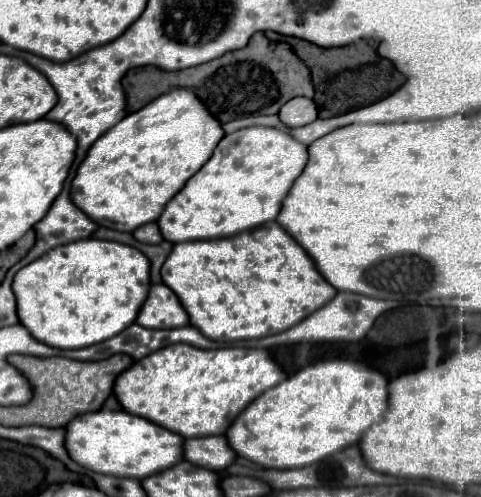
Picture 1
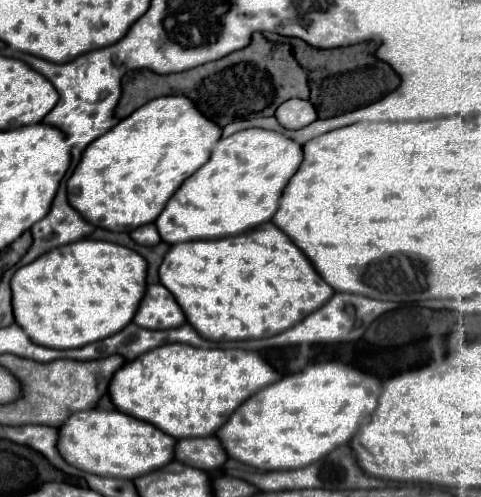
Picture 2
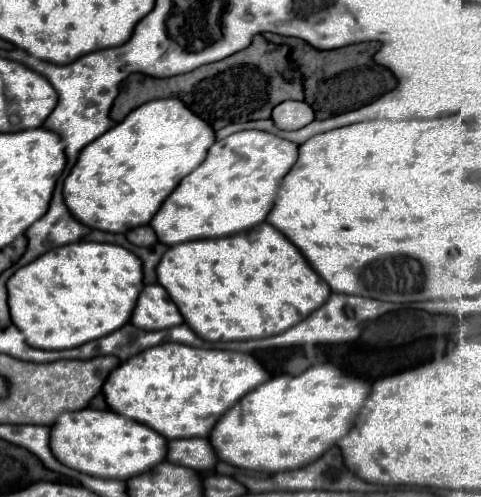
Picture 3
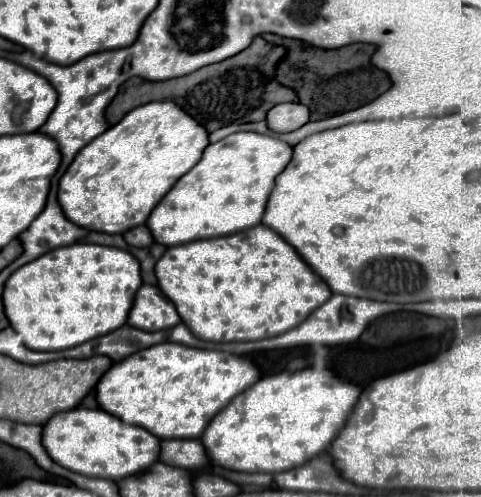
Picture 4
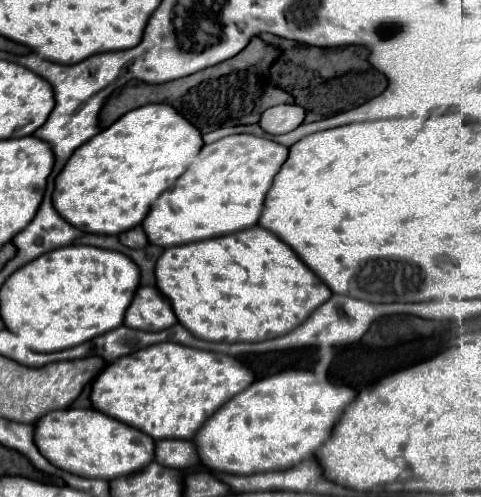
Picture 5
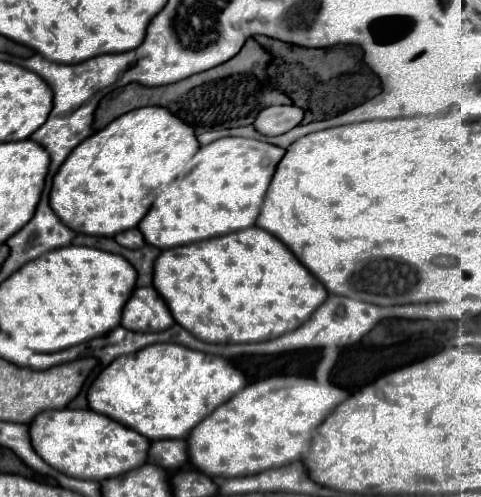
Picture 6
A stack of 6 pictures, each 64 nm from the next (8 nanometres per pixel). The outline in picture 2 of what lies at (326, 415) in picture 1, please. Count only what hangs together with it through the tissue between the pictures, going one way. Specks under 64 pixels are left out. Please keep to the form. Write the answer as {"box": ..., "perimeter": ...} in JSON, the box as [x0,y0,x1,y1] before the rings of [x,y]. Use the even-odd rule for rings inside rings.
{"box":[216,362,380,470],"perimeter":[[[318,362],[318,364],[310,364],[306,366],[302,372],[298,374],[290,374],[290,376],[284,376],[282,380],[278,380],[276,384],[270,384],[268,388],[262,388],[260,392],[256,392],[256,396],[252,396],[252,400],[246,400],[234,414],[232,418],[228,418],[228,424],[216,434],[220,438],[220,442],[224,444],[224,450],[228,452],[230,458],[236,458],[240,462],[246,462],[254,468],[260,468],[260,470],[292,470],[292,468],[304,468],[312,462],[316,462],[318,458],[324,458],[328,456],[334,448],[338,446],[344,446],[348,444],[356,432],[368,422],[368,416],[372,416],[372,412],[376,410],[376,404],[378,404],[378,396],[380,396],[380,380],[372,374],[366,374],[366,372],[360,372],[358,368],[350,366],[350,364],[344,364],[344,362]]]}

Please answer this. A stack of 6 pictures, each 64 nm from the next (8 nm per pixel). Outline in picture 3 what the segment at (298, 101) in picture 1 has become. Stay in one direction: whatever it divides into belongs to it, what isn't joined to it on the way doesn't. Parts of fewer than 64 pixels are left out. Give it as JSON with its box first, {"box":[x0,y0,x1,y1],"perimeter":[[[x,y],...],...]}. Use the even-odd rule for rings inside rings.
{"box":[272,100,314,130],"perimeter":[[[288,100],[272,110],[272,120],[280,130],[298,130],[314,120],[314,110],[306,102]]]}

